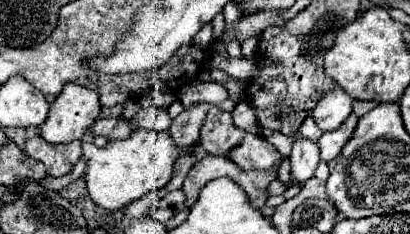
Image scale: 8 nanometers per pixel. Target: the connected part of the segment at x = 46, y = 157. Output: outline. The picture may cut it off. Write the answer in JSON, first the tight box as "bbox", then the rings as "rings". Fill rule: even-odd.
{"bbox":[24,135,82,177],"rings":[[[34,135],[26,141],[24,153],[36,161],[42,161],[48,169],[48,175],[64,177],[72,171],[72,167],[80,159],[82,149],[80,149],[80,141],[52,145],[52,143],[46,143],[40,135]]]}

